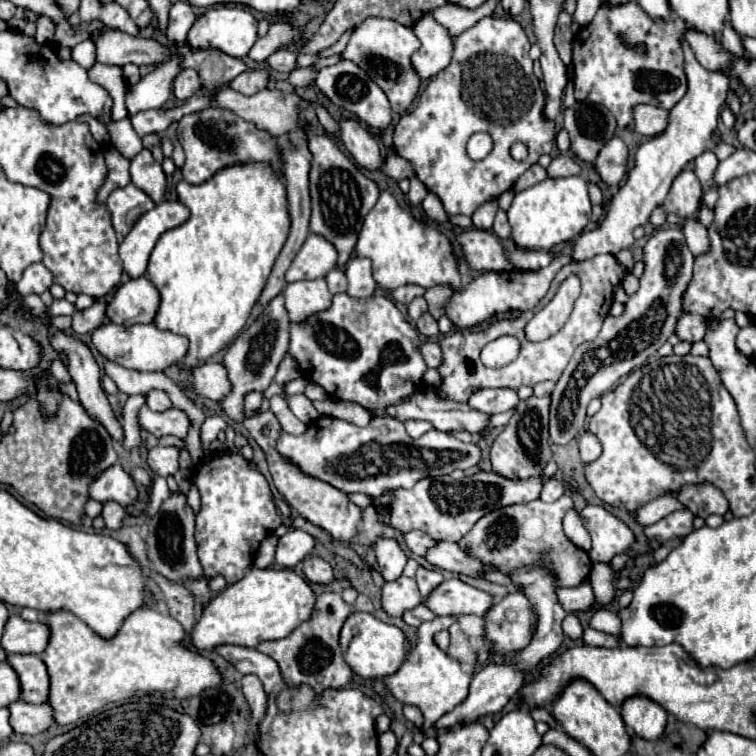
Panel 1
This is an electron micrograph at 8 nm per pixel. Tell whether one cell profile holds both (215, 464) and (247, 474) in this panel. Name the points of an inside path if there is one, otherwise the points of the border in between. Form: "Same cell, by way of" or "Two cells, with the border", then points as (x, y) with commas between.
Same cell, by way of (231, 464)

